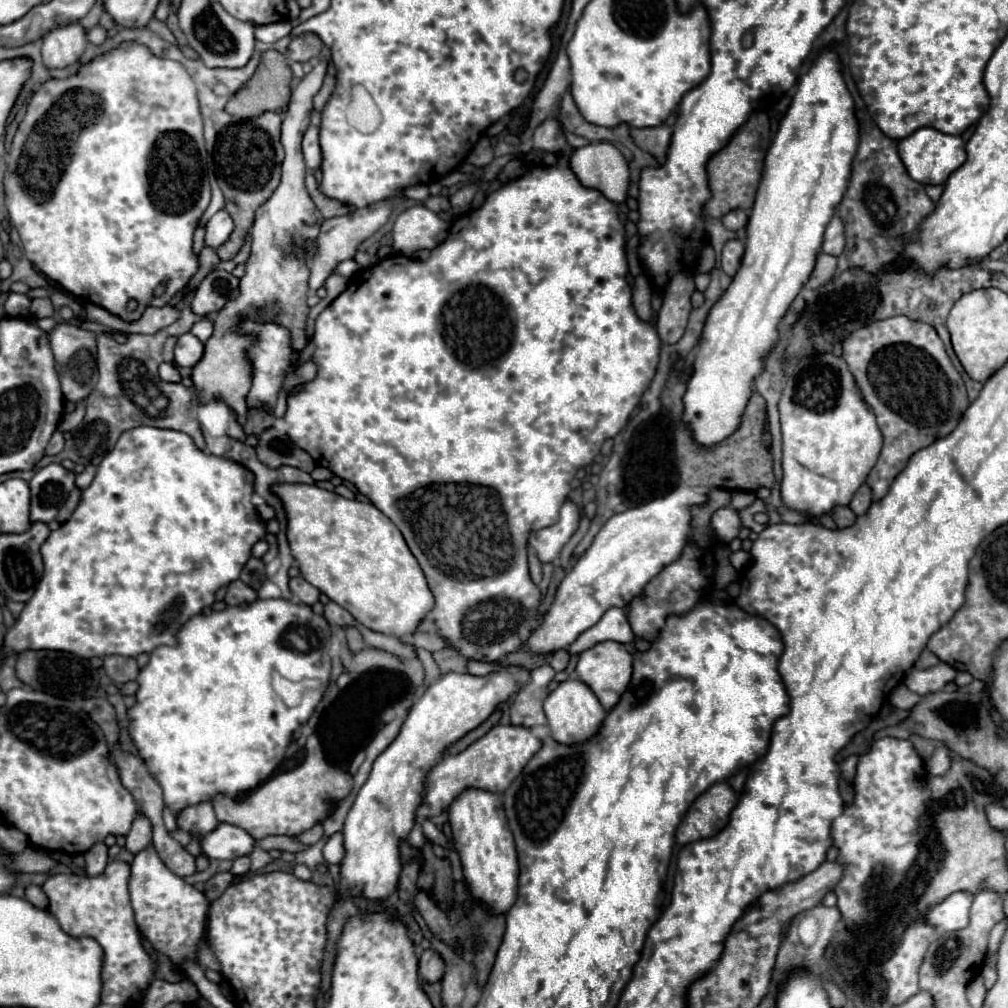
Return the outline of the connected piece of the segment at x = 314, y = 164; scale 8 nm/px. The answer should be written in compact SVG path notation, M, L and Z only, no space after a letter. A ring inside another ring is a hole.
M308 126L304 140L302 140L302 152L304 152L306 166L310 170L318 170L322 166L322 152L320 152L320 144L318 144L318 128L316 126Z

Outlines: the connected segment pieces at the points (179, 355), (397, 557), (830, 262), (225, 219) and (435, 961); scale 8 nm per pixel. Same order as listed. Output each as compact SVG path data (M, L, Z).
M184 334L178 338L176 348L174 348L174 362L178 366L196 366L198 360L204 354L204 344L192 336L192 334Z
M282 482L276 484L272 492L280 496L288 514L288 542L292 556L300 564L302 576L312 586L316 586L330 600L346 608L356 622L374 632L406 638L418 630L424 616L434 608L434 596L430 594L422 568L418 566L400 530L390 522L390 518L386 518L370 502L348 500L336 492L328 492L318 486Z
M820 252L816 256L816 266L814 266L806 286L808 288L820 288L820 286L824 286L834 276L834 272L836 272L836 256Z
M224 208L218 210L206 224L206 246L212 246L212 248L222 246L230 238L232 230L234 230L234 222L230 214Z
M426 948L420 954L420 976L426 978L428 982L436 982L442 978L444 974L444 960L438 952L434 952L432 948Z

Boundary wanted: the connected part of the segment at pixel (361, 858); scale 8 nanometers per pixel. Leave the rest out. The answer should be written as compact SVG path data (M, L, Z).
M504 658L498 660L500 670L486 676L448 672L436 680L426 694L414 702L398 738L376 758L366 784L360 788L352 810L344 824L346 856L340 864L342 886L352 894L362 894L368 900L386 900L402 872L400 842L408 838L416 810L426 794L426 774L430 766L442 760L448 746L458 742L470 730L480 726L498 704L506 702L514 690L520 690L528 672L520 666L506 666Z

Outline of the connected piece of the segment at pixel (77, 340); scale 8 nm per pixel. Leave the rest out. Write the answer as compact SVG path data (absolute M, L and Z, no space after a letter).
M56 324L54 330L48 332L50 348L54 352L56 360L56 372L60 376L62 384L62 394L70 402L80 402L88 398L98 382L98 368L96 368L96 336L88 330L82 330L74 324Z

